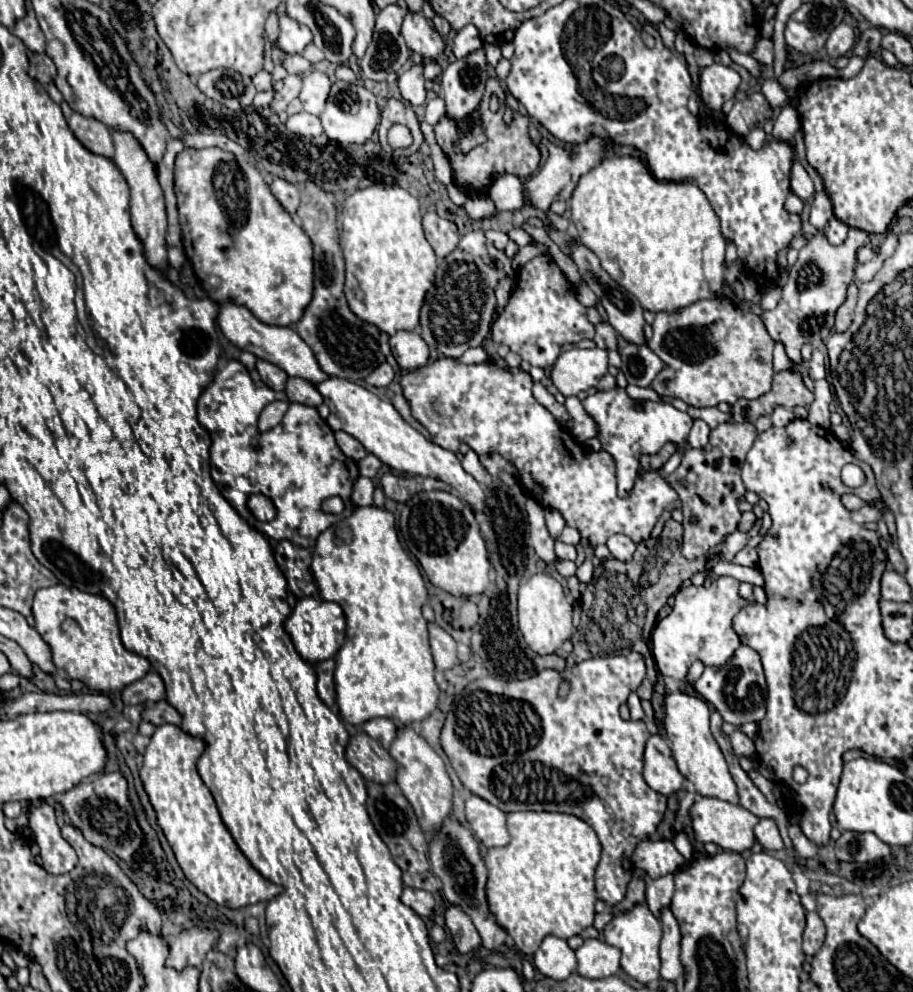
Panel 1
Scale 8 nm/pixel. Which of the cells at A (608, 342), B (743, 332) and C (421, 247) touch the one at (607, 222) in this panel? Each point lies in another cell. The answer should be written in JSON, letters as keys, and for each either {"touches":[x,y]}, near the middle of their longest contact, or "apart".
{"A":"apart","B":{"touches":[688,305]},"C":"apart"}

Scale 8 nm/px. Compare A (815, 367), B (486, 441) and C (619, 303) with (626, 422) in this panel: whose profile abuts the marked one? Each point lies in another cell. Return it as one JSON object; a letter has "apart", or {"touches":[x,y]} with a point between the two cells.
{"A":"apart","B":{"touches":[616,475]},"C":"apart"}

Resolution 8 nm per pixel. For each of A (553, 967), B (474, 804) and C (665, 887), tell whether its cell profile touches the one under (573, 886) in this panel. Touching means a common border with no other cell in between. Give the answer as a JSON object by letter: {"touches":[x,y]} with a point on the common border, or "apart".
{"A":{"touches":[548,935]},"B":{"touches":[509,836]},"C":"apart"}

